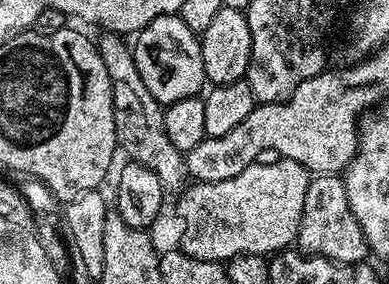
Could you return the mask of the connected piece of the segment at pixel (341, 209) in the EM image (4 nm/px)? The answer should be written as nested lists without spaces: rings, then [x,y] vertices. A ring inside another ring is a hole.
[[[317,174],[310,179],[295,244],[306,256],[322,256],[336,264],[360,264],[370,255],[369,243],[365,241],[359,222],[355,222],[340,175]]]

